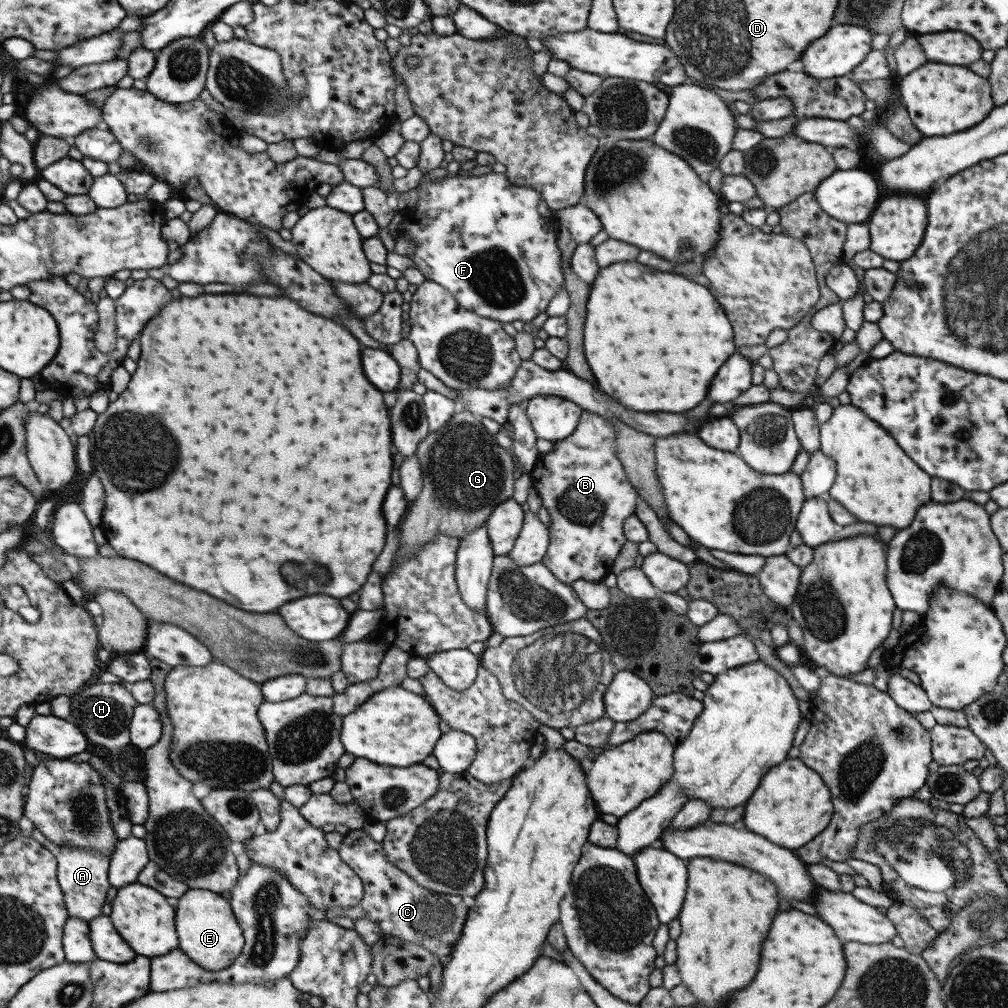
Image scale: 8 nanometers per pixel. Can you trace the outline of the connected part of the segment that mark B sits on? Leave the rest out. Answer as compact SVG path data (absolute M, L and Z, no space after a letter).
M584 410L576 430L564 440L553 442L552 450L540 454L537 464L529 471L531 487L537 490L552 522L549 528L549 547L541 562L563 584L571 586L578 580L602 582L627 541L623 524L626 518L635 514L640 496L618 458L615 438L615 426L610 421Z

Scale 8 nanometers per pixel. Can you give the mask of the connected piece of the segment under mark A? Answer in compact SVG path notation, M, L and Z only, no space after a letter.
M32 830L32 836L38 843L54 854L58 861L57 879L65 894L65 905L70 917L81 918L87 923L102 915L102 907L106 902L106 893L111 886L107 877L111 856L104 852L94 852L94 849L82 847L58 846L48 840L40 830Z

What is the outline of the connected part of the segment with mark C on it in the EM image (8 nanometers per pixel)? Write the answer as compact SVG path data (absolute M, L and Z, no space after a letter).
M363 828L343 835L338 851L342 861L362 879L364 894L356 906L329 908L326 911L327 920L332 922L337 916L347 916L354 921L367 918L375 922L384 935L420 944L435 955L443 966L448 964L469 913L469 907L462 897L420 886L409 874L390 863L383 844L374 841Z

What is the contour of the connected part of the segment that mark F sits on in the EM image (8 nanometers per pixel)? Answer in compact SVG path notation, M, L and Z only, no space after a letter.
M490 172L482 176L452 176L447 179L440 178L438 181L425 181L418 188L420 189L420 199L416 207L410 209L407 219L403 223L402 237L407 237L410 242L414 243L414 253L410 257L416 269L425 276L425 280L431 280L448 289L458 301L468 310L474 311L478 316L489 318L498 322L514 322L514 320L522 320L522 322L531 322L538 314L545 312L550 304L550 300L556 296L556 292L562 290L565 286L565 278L563 269L561 268L561 250L558 246L559 220L555 210L552 210L543 196L534 188L522 185L516 186L510 184L506 174L495 174Z

